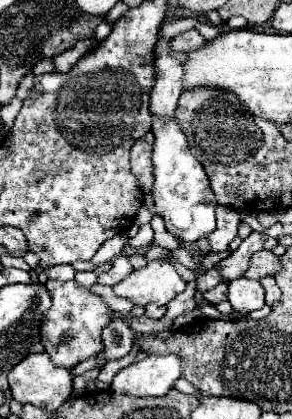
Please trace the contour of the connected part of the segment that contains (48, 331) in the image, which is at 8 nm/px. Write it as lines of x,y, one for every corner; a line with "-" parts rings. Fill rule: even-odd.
47,281
45,287
51,295
51,309
41,319
41,343
45,353
55,365
65,369
95,357
103,349
101,331
109,323
109,309
103,299
91,295
87,287
79,287
75,281

